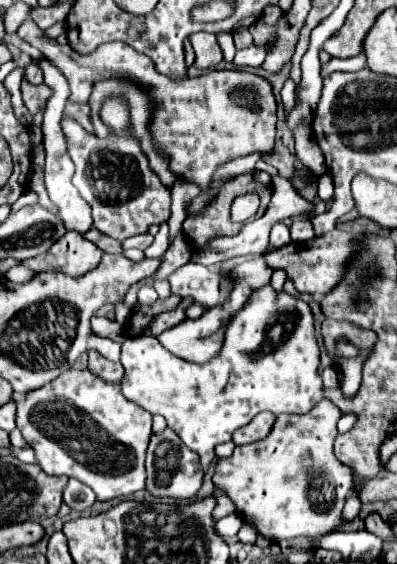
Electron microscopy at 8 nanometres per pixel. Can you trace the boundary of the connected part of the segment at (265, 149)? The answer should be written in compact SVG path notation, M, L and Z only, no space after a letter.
M25 20L19 38L39 48L53 66L61 70L71 86L69 102L87 102L99 80L125 78L145 86L153 96L153 116L149 122L151 138L157 152L169 156L171 172L185 182L195 182L207 190L215 170L235 158L259 152L261 158L273 152L277 128L277 102L271 84L253 72L243 70L211 70L197 78L171 80L155 70L145 54L133 50L125 42L101 44L93 54L77 54L69 46L47 38L33 20Z

